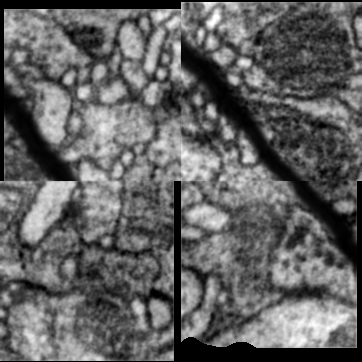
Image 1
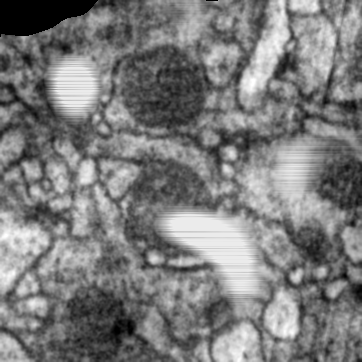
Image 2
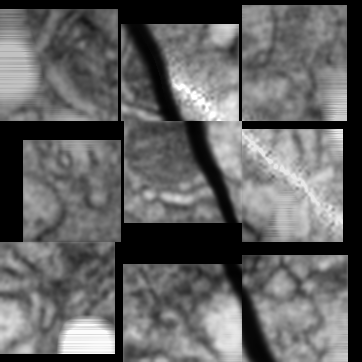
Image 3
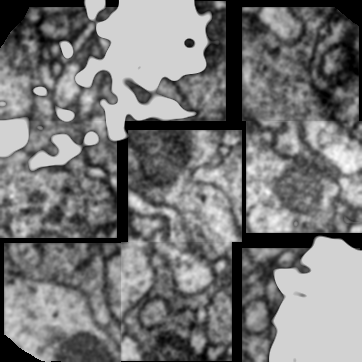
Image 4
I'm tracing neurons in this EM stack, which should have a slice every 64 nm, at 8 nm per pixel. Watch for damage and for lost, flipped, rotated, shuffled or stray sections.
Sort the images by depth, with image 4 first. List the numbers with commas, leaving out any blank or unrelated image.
4, 3, 1, 2

